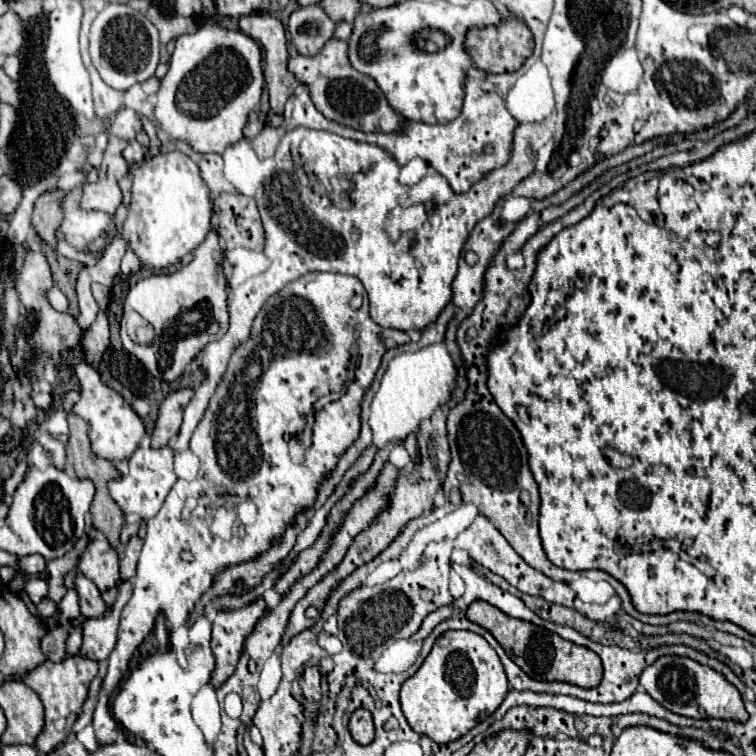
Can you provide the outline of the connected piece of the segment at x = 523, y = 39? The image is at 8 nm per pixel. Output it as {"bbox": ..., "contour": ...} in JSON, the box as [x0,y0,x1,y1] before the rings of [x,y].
{"bbox":[464,17,534,73],"contour":[[[510,17],[510,19],[502,19],[500,25],[468,29],[466,39],[464,39],[464,49],[472,57],[478,69],[486,73],[510,73],[510,71],[520,69],[524,61],[532,55],[534,37],[520,17]]]}

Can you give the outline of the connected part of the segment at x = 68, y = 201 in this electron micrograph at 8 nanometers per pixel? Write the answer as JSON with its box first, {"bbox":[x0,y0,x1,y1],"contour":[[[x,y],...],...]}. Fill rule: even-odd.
{"bbox":[60,187,116,259],"contour":[[[74,187],[66,191],[66,197],[62,201],[62,225],[60,231],[64,233],[64,239],[68,245],[72,245],[76,251],[90,253],[94,259],[102,259],[106,253],[106,247],[116,237],[116,223],[110,213],[104,211],[84,211],[80,207],[82,199],[82,187]],[[106,235],[106,245],[102,249],[92,251],[90,245],[100,237]]]}

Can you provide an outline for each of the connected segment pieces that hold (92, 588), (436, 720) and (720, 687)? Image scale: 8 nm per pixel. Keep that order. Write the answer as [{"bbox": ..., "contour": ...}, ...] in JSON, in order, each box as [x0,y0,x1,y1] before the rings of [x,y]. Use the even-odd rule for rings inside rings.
[{"bbox":[74,573,108,617],"contour":[[[76,573],[74,589],[78,591],[80,613],[84,617],[106,617],[108,615],[108,605],[102,601],[100,591],[88,577],[84,577],[82,573]]]},{"bbox":[400,631,508,743],"contour":[[[472,631],[442,633],[418,671],[400,687],[400,705],[412,731],[436,743],[450,743],[466,735],[482,717],[496,711],[508,693],[500,657],[484,637]]]},{"bbox":[640,655,748,721],"contour":[[[662,655],[652,665],[648,665],[640,673],[640,685],[644,691],[662,703],[666,709],[694,717],[694,719],[708,719],[708,717],[722,717],[722,719],[736,719],[748,721],[748,713],[742,703],[740,691],[726,681],[726,677],[708,665],[702,665],[690,657],[680,655]]]}]

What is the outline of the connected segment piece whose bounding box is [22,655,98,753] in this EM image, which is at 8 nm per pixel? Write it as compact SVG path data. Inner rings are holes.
M74 655L62 663L46 661L36 671L30 671L26 677L22 677L22 681L40 695L40 701L46 711L44 729L36 739L36 749L40 753L50 753L52 747L56 747L56 743L62 743L68 737L68 731L70 731L76 715L80 715L80 707L88 695L88 685L96 677L96 673L98 673L96 661L82 657L82 655Z

